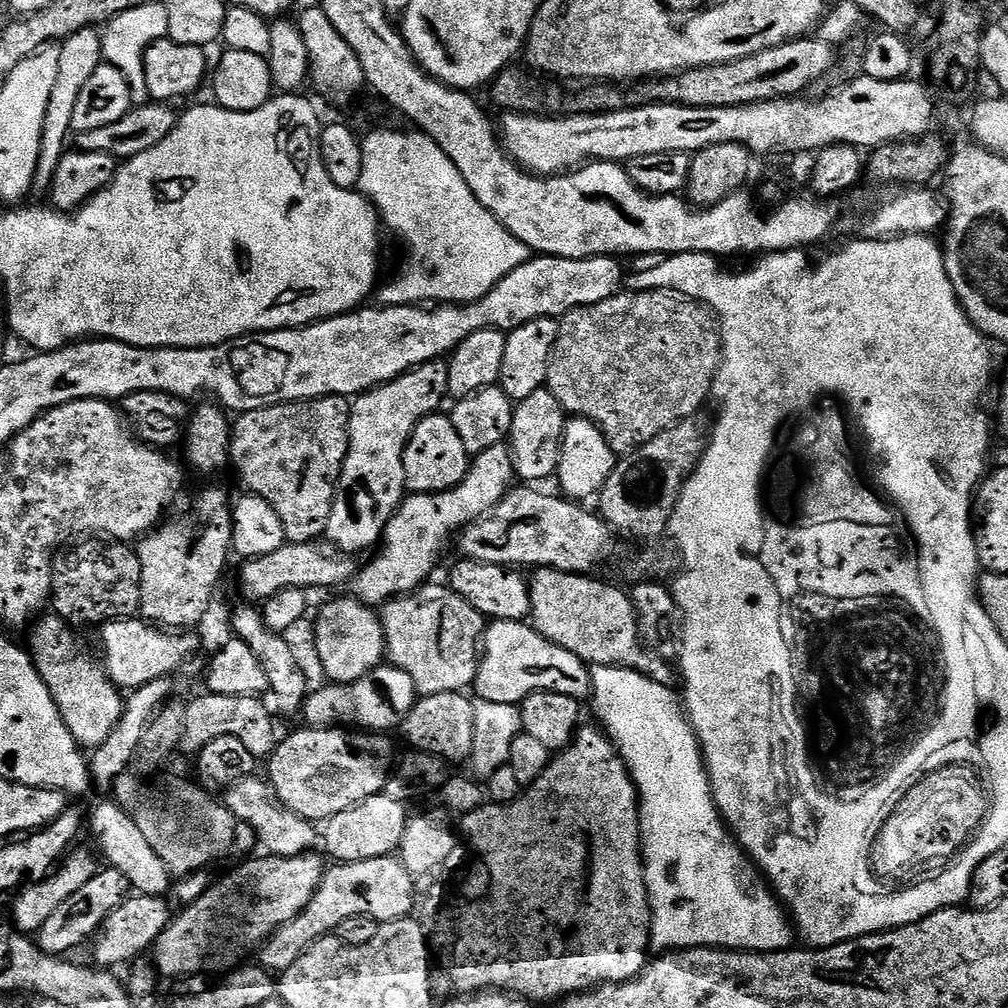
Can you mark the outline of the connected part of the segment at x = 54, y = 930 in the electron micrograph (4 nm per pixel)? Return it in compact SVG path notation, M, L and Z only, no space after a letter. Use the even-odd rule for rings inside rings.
M111 866L105 869L105 872L104 869L97 871L96 876L90 878L90 882L82 886L82 890L78 890L78 894L70 894L70 898L66 898L66 902L62 902L62 906L58 906L58 910L54 910L54 914L50 914L50 918L46 918L46 922L38 929L38 943L46 954L63 957L71 948L86 943L88 939L91 941L103 928L104 919L123 900L128 899L130 895L128 874Z

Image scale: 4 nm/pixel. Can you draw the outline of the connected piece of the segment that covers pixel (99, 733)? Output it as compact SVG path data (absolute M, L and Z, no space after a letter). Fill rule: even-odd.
M47 616L35 621L36 633L32 636L31 651L38 657L40 674L52 692L60 692L60 696L80 696L80 704L70 713L70 729L80 745L98 746L118 726L124 714L125 697L120 697L121 689L113 683L108 668L84 652L67 622L60 616Z

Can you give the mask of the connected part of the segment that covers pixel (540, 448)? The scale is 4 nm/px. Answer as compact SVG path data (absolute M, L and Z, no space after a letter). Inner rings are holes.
M545 386L534 390L534 394L516 404L510 438L518 476L524 482L540 482L536 480L550 475L552 471L555 473L560 466L566 415L564 416L564 408L560 405L559 398L550 389L551 387Z

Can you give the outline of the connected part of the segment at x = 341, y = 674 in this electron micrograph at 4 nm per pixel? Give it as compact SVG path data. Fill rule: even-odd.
M356 598L336 600L320 612L316 620L316 646L324 671L337 684L349 684L375 673L386 656L385 629L381 617L369 605Z

